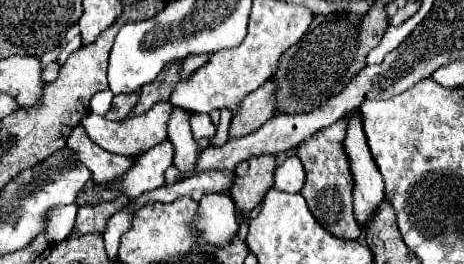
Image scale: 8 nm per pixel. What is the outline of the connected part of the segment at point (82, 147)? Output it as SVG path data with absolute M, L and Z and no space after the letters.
M74 126L66 138L66 146L76 152L78 160L88 166L94 182L108 182L108 178L116 178L116 174L124 174L128 166L132 166L132 158L124 158L120 154L112 154L100 146L96 146L84 126Z

